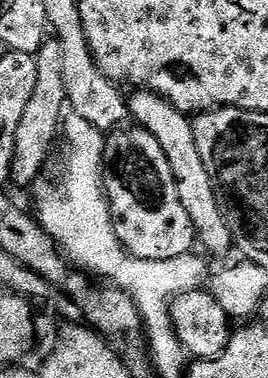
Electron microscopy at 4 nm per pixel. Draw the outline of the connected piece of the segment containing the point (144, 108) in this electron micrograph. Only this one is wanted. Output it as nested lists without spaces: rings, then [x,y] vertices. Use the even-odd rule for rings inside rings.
[[[139,89],[132,95],[127,99],[130,118],[144,131],[149,132],[165,152],[165,157],[169,160],[169,169],[173,169],[181,205],[185,205],[185,213],[189,213],[193,221],[198,242],[202,246],[204,243],[215,255],[229,254],[233,251],[231,230],[222,209],[219,208],[219,198],[215,195],[215,186],[209,177],[209,169],[205,169],[205,161],[201,161],[192,116],[188,112],[178,111],[167,99],[155,95],[152,91]]]

